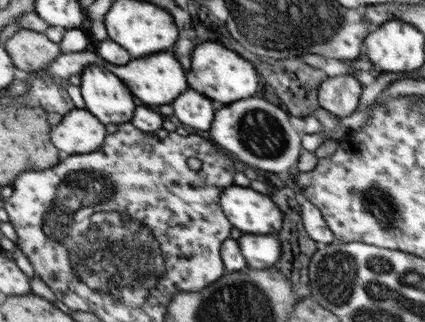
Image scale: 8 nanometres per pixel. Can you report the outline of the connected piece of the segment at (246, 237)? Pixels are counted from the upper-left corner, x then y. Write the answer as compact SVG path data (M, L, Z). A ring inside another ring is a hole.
M243 234L239 242L245 261L253 269L272 268L281 257L281 240L272 234Z

